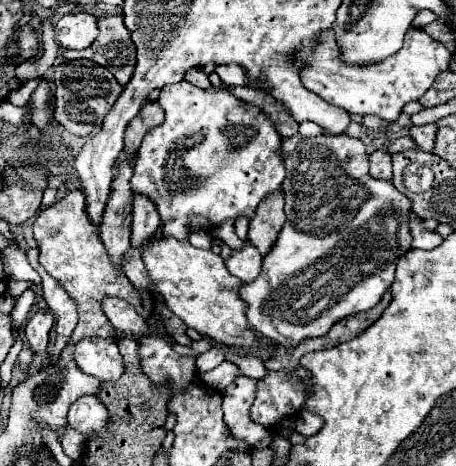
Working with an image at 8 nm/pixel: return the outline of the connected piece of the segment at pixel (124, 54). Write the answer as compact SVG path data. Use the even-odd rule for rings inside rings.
M107 16L99 20L99 36L85 50L65 50L65 60L87 58L111 70L115 80L125 86L135 70L135 46L123 24L123 16Z

